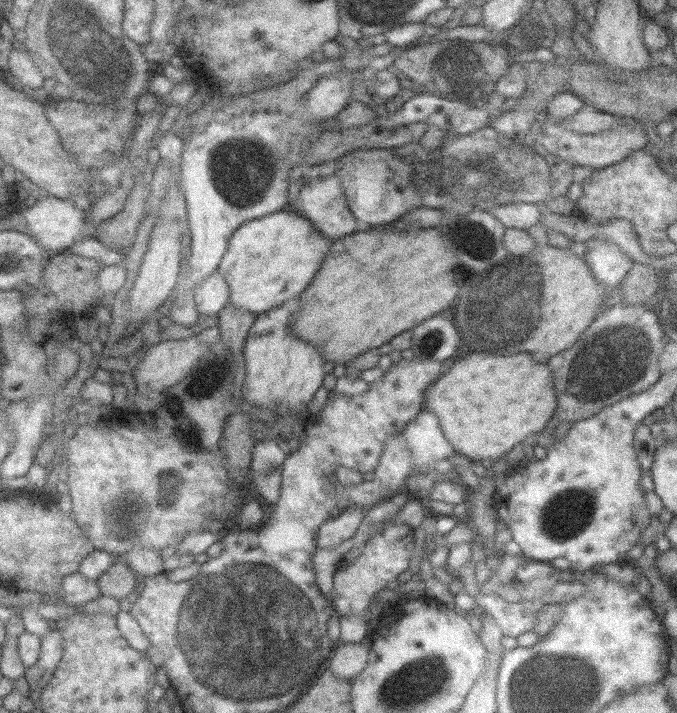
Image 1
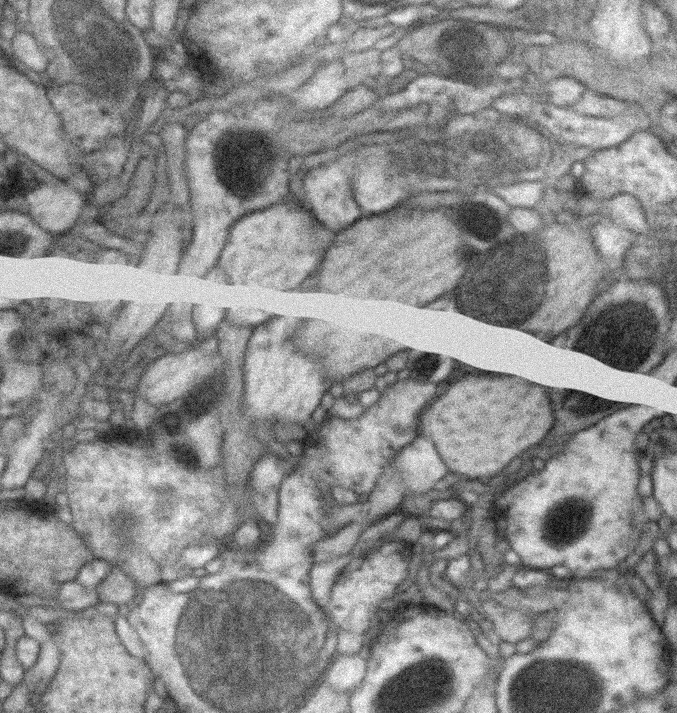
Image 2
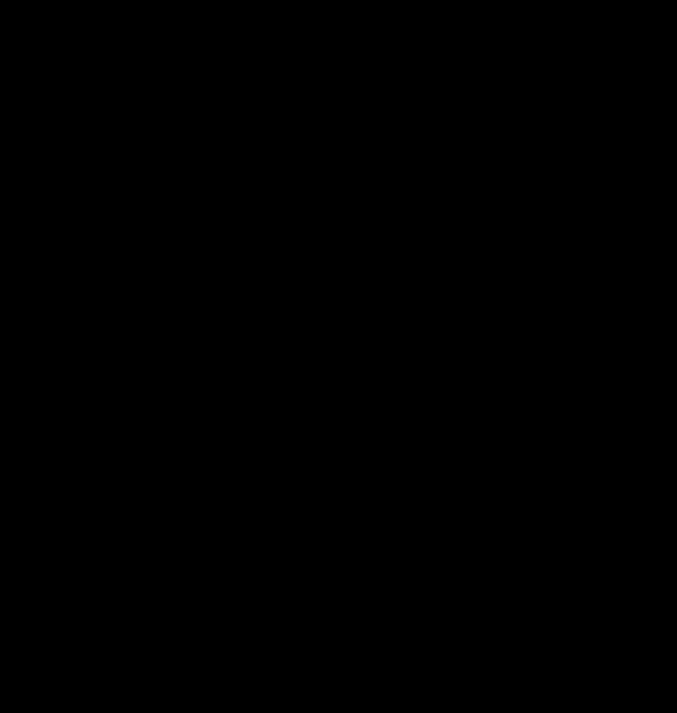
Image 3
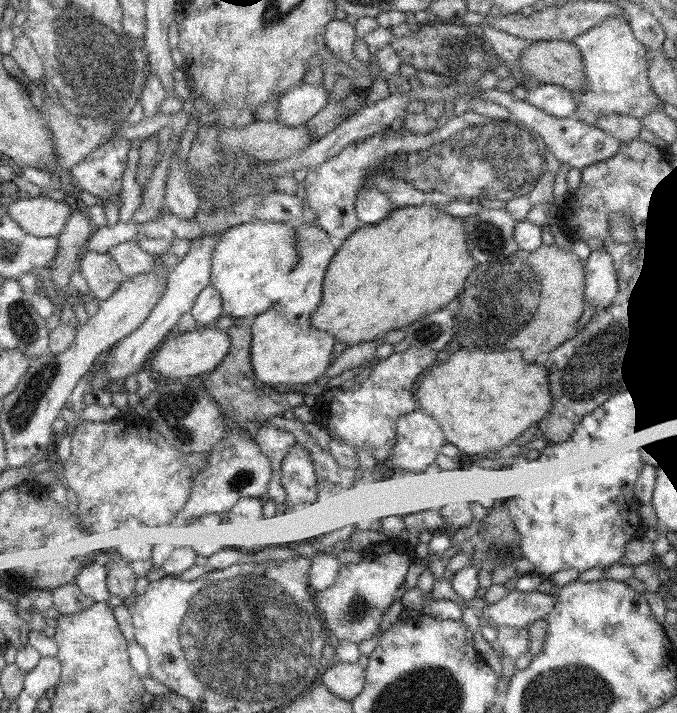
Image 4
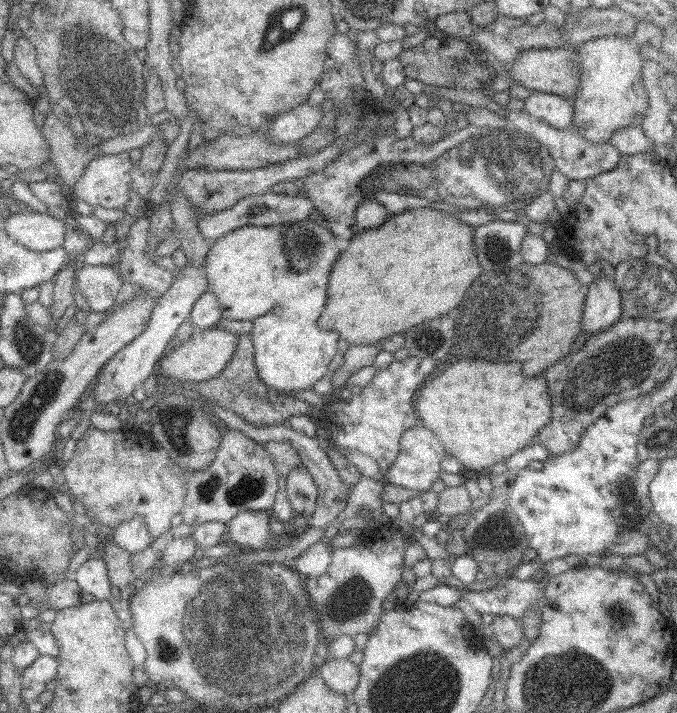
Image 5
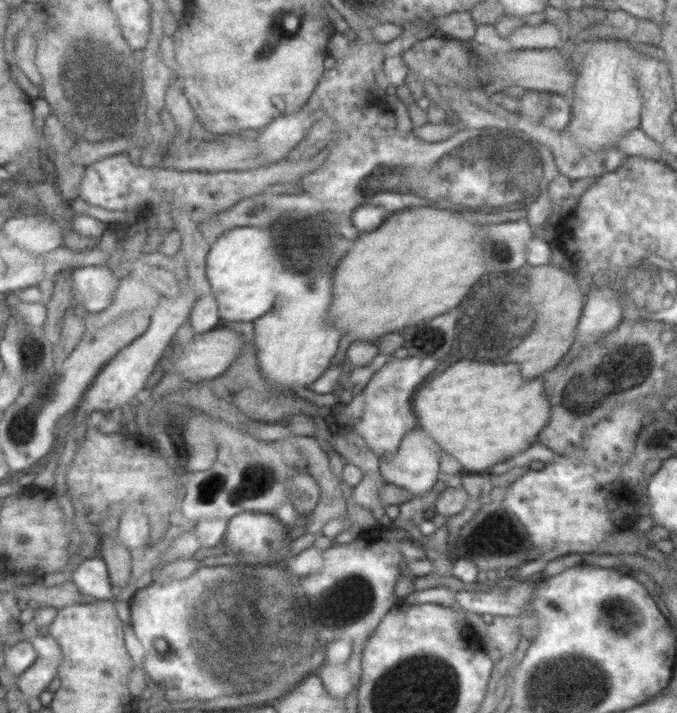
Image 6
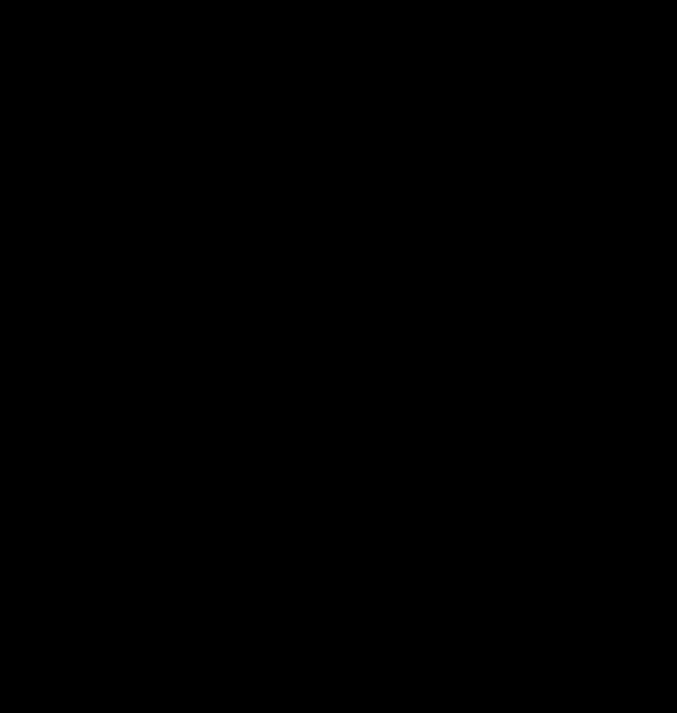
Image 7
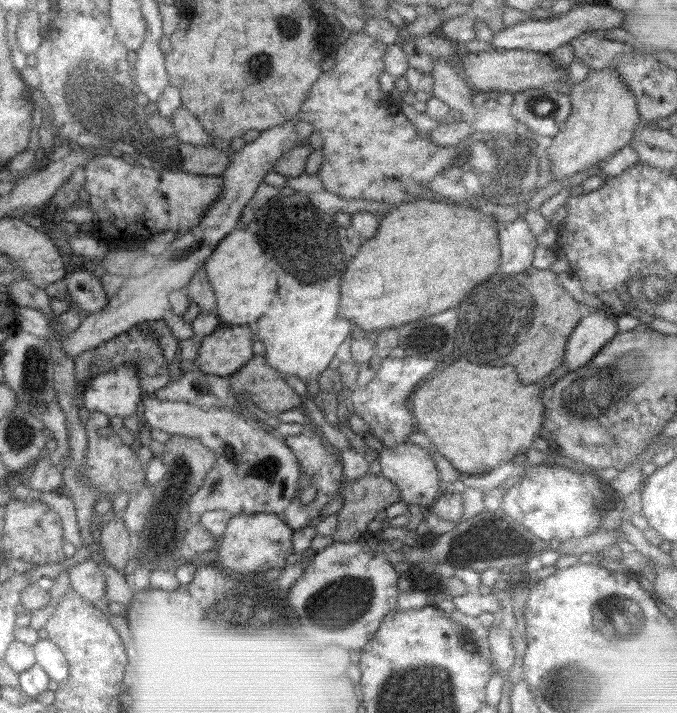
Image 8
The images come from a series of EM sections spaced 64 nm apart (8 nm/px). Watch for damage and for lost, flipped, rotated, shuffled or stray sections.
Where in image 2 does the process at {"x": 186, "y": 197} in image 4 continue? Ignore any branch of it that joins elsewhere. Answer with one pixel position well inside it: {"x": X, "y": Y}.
{"x": 173, "y": 136}

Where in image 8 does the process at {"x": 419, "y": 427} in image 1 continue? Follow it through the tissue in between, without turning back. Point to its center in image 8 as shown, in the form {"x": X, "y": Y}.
{"x": 410, "y": 468}

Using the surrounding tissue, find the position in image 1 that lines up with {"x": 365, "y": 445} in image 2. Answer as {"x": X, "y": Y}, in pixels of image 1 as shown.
{"x": 369, "y": 422}

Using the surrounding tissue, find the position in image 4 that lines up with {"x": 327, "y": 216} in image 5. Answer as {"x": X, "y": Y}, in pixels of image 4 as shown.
{"x": 327, "y": 214}

